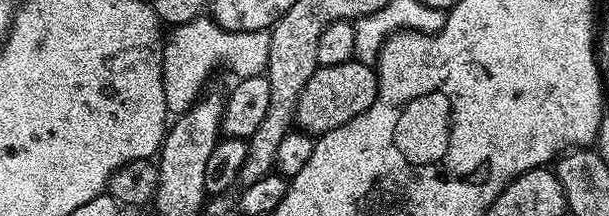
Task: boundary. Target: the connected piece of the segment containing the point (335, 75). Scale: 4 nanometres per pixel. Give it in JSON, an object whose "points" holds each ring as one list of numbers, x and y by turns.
{"points":[[349,61,329,67,319,66,296,98,294,119,305,132,313,136,327,135,334,129,344,127,346,121,358,119,362,113,366,113,370,105,376,103,377,93,375,70,367,63]]}

